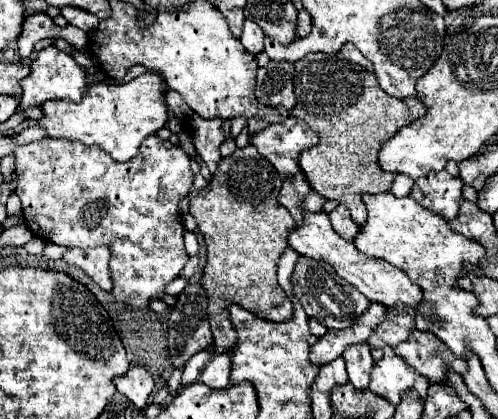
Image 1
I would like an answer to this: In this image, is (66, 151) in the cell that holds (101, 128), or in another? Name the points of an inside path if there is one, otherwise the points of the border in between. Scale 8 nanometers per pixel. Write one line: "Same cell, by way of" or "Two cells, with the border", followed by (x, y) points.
Two cells, with the border (47, 137), (72, 142), (76, 141), (86, 146), (97, 145), (97, 147), (101, 148), (101, 151), (108, 152), (115, 161), (123, 162)

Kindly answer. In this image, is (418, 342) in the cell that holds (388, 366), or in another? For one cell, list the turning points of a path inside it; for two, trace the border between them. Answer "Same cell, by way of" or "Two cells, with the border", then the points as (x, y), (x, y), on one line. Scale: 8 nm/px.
Two cells, with the border (393, 347), (393, 351), (398, 356), (401, 356), (401, 359), (404, 359), (405, 363), (409, 364), (409, 367), (412, 367), (419, 375), (422, 375)

